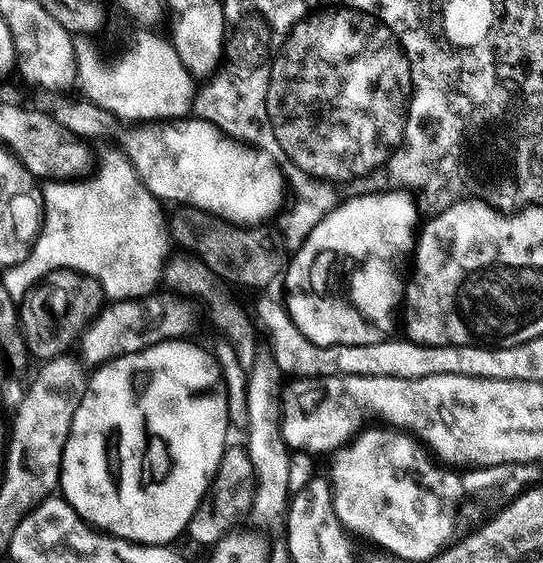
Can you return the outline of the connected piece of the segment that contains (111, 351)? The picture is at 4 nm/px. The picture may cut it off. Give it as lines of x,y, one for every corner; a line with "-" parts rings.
157,291
134,301
112,301
105,304
78,338
79,360
85,366
99,367
122,355
130,355
134,351
156,345
159,341
185,338
188,335
186,333
196,325
196,313
191,303
191,300
183,296

